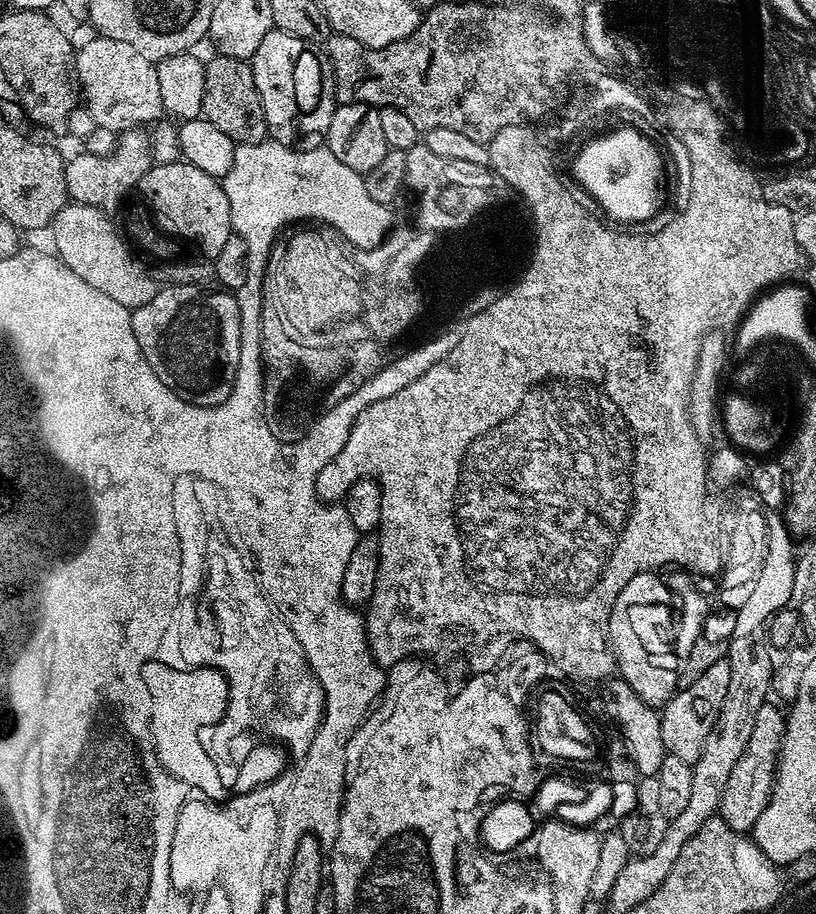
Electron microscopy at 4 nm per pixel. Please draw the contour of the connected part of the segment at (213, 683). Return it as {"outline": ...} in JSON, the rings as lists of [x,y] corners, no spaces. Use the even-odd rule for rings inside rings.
{"outline":[[[146,662],[140,673],[150,692],[149,707],[154,712],[172,712],[176,728],[180,728],[180,732],[189,732],[191,741],[196,741],[204,728],[211,728],[224,716],[229,698],[228,680],[217,669],[178,669]],[[176,712],[180,712],[180,716],[176,716]]]}

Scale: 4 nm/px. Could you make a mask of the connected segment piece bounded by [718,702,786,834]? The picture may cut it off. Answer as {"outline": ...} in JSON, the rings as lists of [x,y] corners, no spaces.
{"outline":[[[765,702],[754,717],[754,730],[750,733],[750,742],[742,750],[742,758],[734,770],[730,770],[730,779],[726,781],[726,790],[722,790],[718,815],[724,819],[730,830],[751,833],[758,822],[758,814],[766,810],[772,797],[772,781],[776,779],[776,761],[780,755],[780,743],[784,739],[785,713],[773,702]]]}

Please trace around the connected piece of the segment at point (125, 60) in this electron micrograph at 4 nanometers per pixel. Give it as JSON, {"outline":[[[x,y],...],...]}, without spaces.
{"outline":[[[99,35],[75,53],[74,72],[83,105],[90,110],[97,128],[119,134],[163,117],[155,63],[128,42]]]}

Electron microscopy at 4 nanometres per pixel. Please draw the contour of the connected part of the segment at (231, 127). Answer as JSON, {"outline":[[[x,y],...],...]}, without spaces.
{"outline":[[[219,54],[213,57],[204,66],[206,90],[202,94],[200,116],[213,126],[218,126],[218,130],[230,134],[237,144],[265,143],[270,131],[262,110],[262,98],[258,98],[258,86],[254,86],[251,63]]]}

